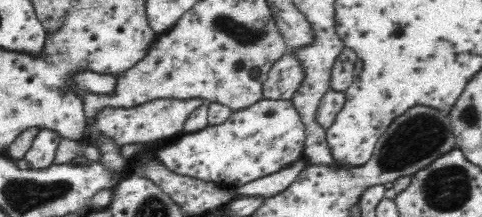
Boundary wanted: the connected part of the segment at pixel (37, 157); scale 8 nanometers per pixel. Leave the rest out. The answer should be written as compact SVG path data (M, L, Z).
M41 128L31 144L31 149L23 157L29 167L43 169L53 164L61 139L59 132L49 128Z

